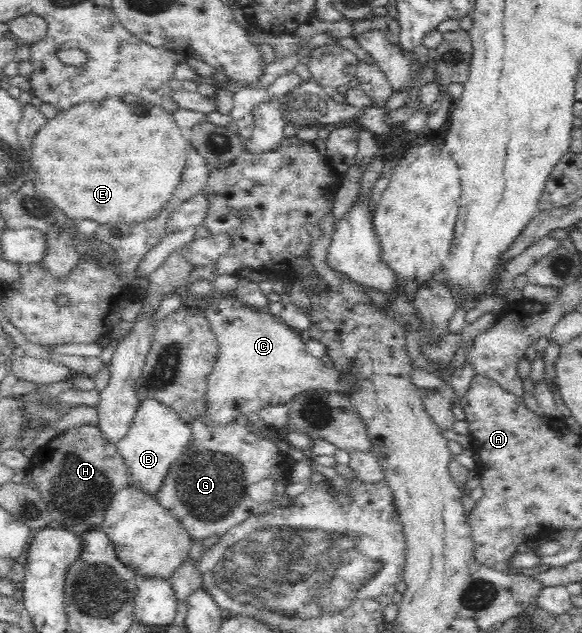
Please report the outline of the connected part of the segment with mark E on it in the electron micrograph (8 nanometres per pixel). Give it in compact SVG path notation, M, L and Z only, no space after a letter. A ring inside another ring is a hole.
M135 94L112 96L106 100L98 100L98 102L82 102L78 106L72 106L70 110L58 111L56 116L48 119L47 123L36 133L31 146L30 179L37 191L49 198L55 206L60 208L61 212L64 212L72 220L94 220L99 225L108 223L142 224L146 220L159 216L159 213L168 207L174 190L178 188L178 184L182 180L189 142L182 137L180 129L172 118L172 114L166 112L161 106L151 104Z

